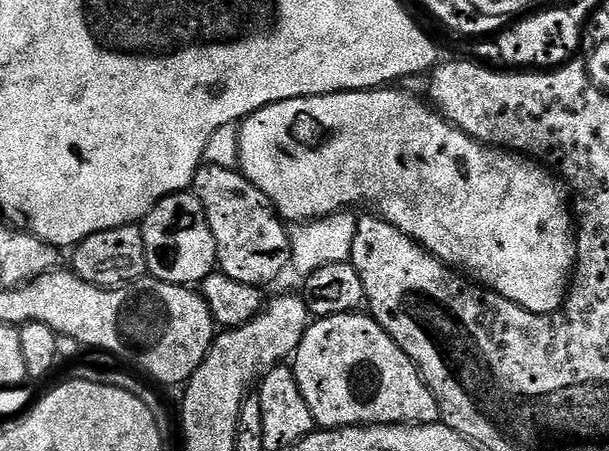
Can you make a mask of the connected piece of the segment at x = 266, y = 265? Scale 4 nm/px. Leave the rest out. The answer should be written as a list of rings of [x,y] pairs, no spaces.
[[[203,163],[194,174],[190,189],[193,196],[198,197],[204,207],[204,217],[208,220],[210,230],[214,234],[216,243],[216,262],[219,271],[224,272],[234,282],[265,286],[271,280],[280,276],[283,268],[290,264],[290,232],[285,221],[277,216],[272,203],[236,168],[223,168],[222,166]]]

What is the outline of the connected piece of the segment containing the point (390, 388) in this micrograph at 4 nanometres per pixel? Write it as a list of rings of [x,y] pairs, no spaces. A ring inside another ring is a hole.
[[[347,312],[311,321],[294,353],[294,371],[298,390],[310,406],[317,425],[325,428],[351,428],[366,424],[435,424],[440,420],[438,402],[420,376],[415,362],[382,330],[371,315]]]

